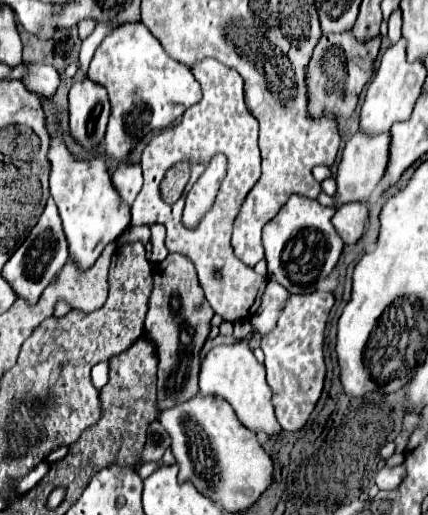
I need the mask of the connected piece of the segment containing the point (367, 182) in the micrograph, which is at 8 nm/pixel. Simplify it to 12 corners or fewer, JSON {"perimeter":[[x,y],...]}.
{"perimeter":[[357,131],[337,173],[337,205],[369,199],[387,169],[387,133]]}

